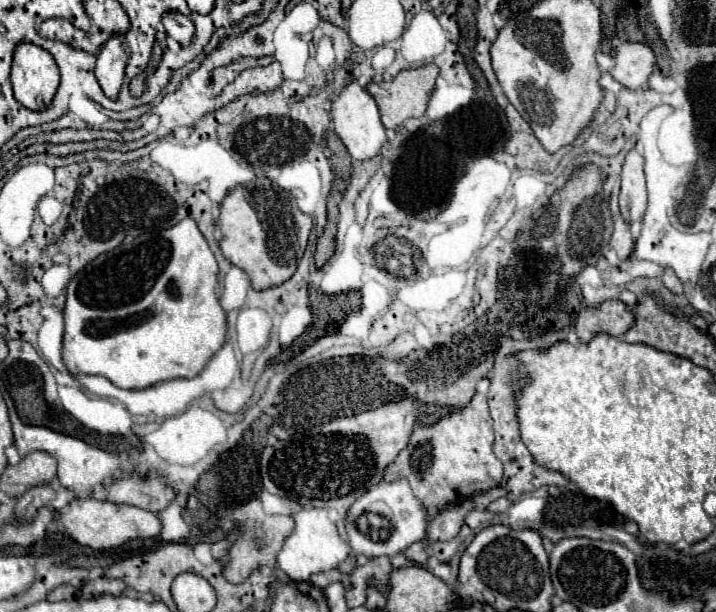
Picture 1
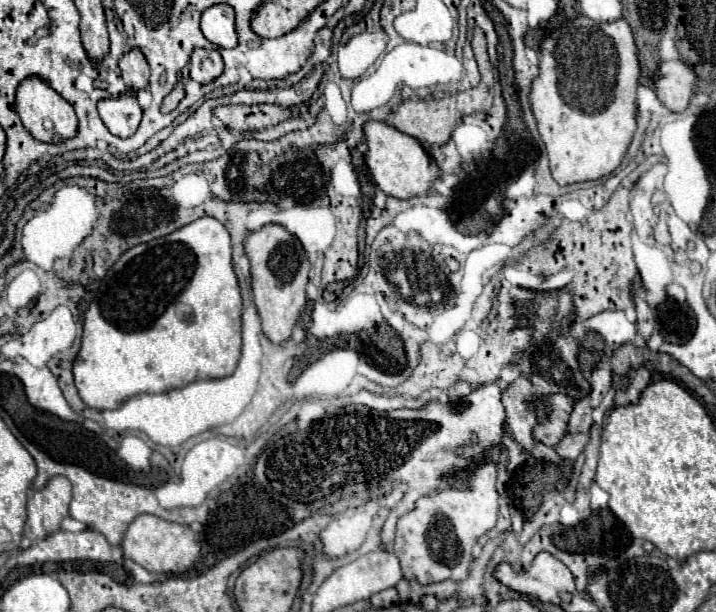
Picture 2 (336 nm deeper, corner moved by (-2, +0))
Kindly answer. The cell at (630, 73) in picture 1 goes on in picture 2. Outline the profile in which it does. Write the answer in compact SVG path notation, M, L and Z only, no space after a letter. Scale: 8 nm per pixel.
M663 60L653 78L653 90L663 106L683 112L695 92L695 74L681 60Z

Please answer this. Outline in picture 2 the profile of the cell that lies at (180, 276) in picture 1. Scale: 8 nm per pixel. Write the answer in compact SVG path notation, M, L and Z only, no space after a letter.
M197 218L191 224L163 236L157 240L151 240L147 244L137 244L129 248L119 260L109 268L107 276L99 284L99 292L95 300L89 304L85 310L83 318L83 336L81 336L81 350L73 362L73 380L75 388L79 390L79 396L89 408L97 410L107 410L119 406L123 400L137 396L137 394L159 394L167 392L171 388L181 388L187 386L189 382L195 380L205 380L205 378L223 378L233 374L241 354L241 294L239 294L239 284L231 266L231 242L229 242L229 232L225 226L215 220L215 218Z

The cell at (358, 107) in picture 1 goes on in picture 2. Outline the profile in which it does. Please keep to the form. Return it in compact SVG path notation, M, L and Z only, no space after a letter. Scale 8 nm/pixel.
M379 120L365 122L363 136L367 144L365 162L369 166L373 182L385 194L395 196L395 198L411 198L415 194L425 194L431 182L439 176L439 168L433 164L429 154L423 150L423 146L413 136L407 136L399 132L397 128L385 122L379 122Z

